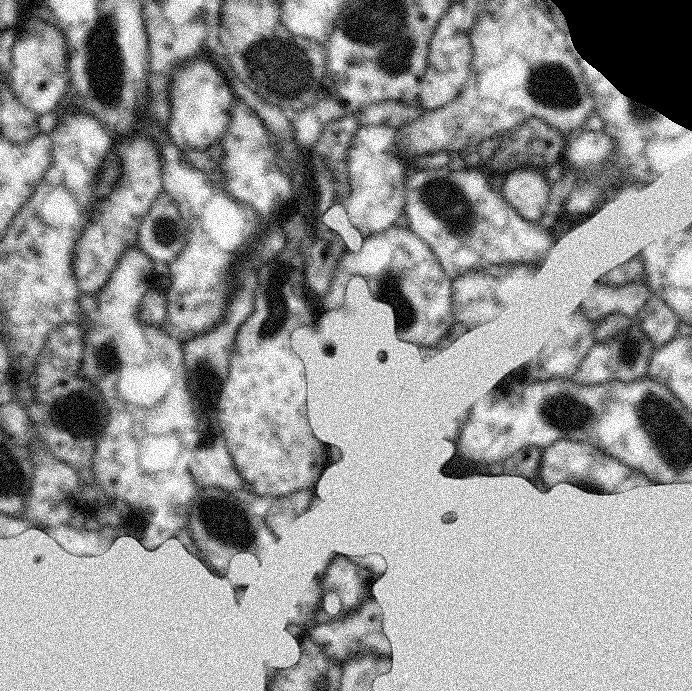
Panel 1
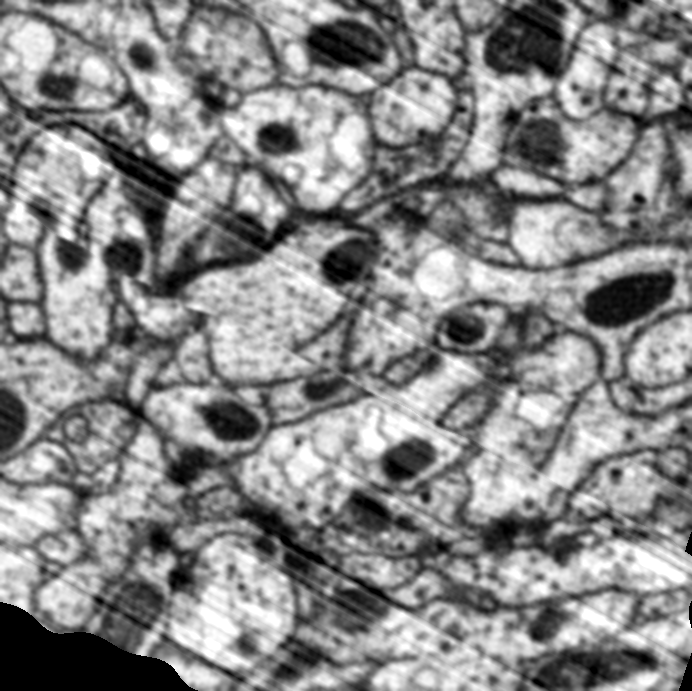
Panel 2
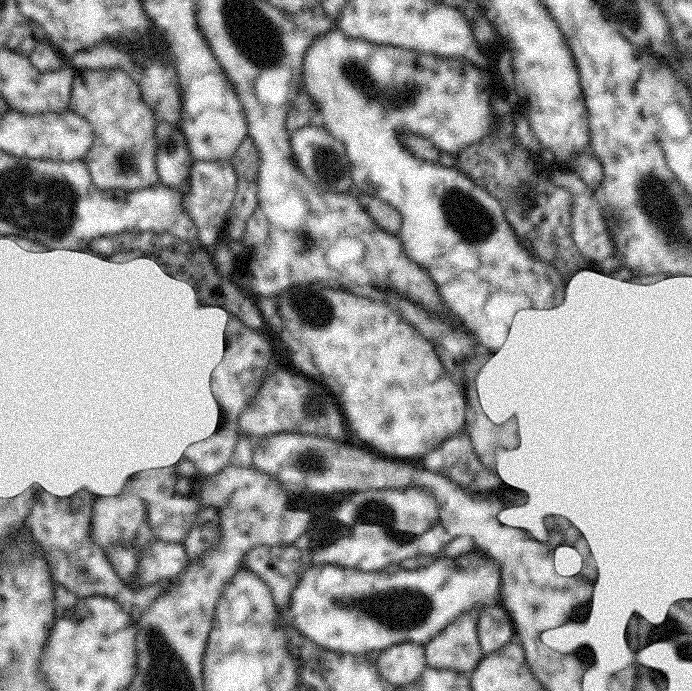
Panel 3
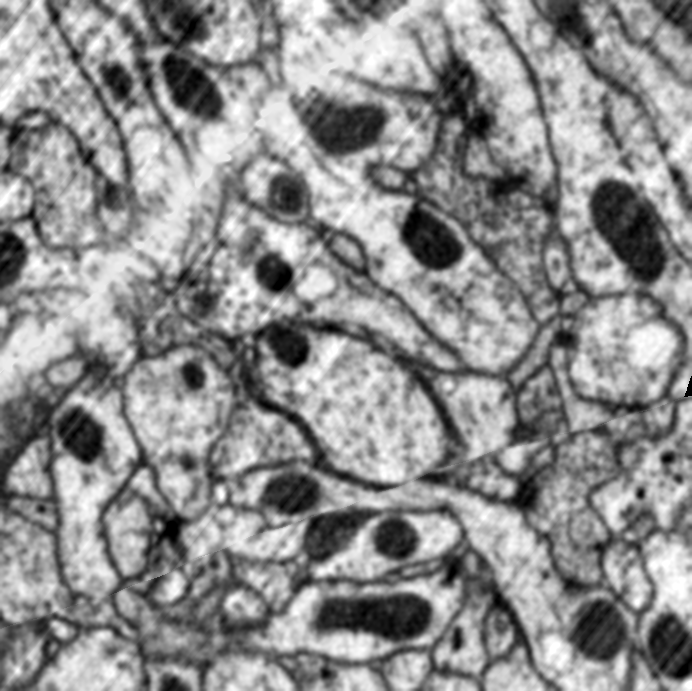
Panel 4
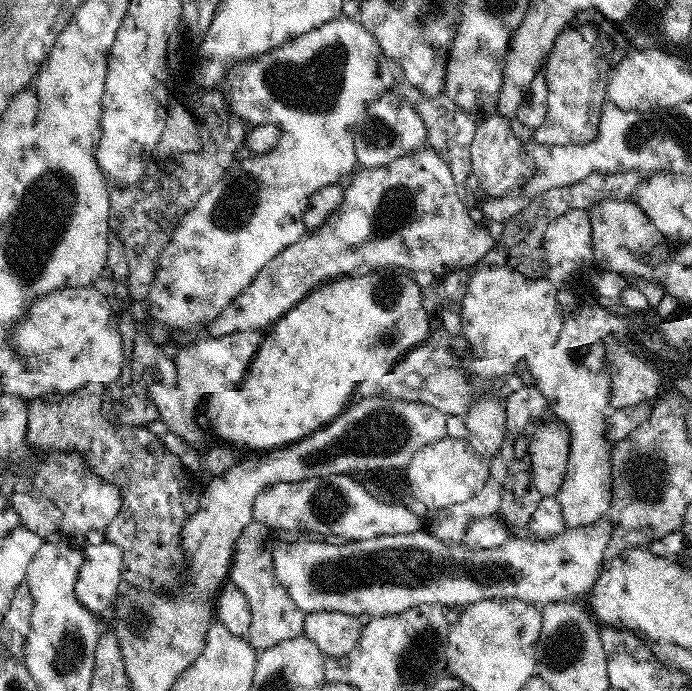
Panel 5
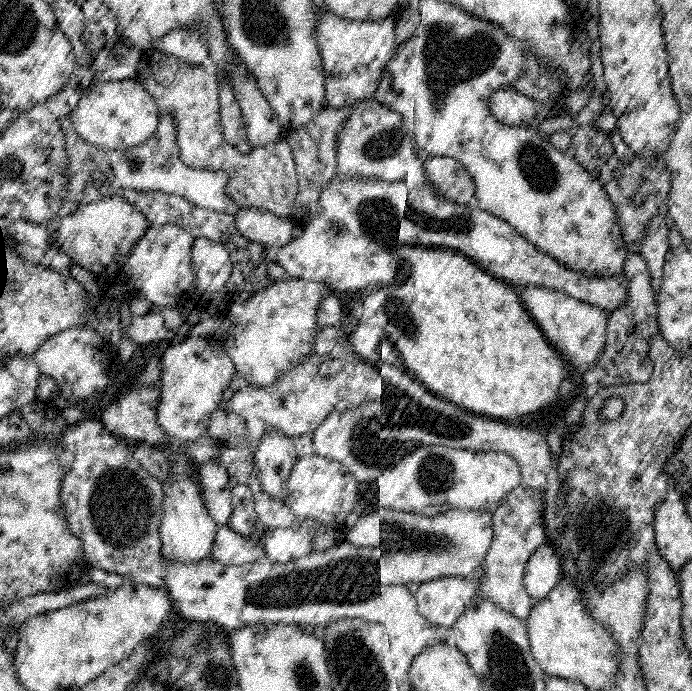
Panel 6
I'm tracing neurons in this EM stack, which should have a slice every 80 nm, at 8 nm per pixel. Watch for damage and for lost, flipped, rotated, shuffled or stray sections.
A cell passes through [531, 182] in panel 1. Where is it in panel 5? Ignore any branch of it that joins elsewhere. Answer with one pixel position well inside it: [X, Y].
[631, 380]

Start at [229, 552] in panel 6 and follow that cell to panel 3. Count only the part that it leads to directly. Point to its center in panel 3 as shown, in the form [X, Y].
[160, 562]

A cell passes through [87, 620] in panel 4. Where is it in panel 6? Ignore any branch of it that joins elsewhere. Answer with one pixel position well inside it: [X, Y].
[111, 504]

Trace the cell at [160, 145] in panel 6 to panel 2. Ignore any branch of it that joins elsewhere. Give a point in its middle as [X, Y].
[517, 59]

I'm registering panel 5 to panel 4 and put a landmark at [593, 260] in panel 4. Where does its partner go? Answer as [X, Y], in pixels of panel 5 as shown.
[79, 245]

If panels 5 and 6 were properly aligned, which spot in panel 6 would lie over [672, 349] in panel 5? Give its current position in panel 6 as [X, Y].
[82, 382]

